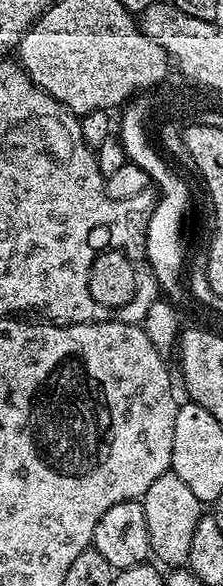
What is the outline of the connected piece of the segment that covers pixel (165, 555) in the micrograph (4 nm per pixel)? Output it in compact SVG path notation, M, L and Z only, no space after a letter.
M172 470L166 471L164 475L157 477L157 481L153 481L153 485L149 485L141 502L145 509L145 525L149 525L151 555L159 558L160 564L168 563L166 566L171 569L186 564L197 521L205 513L204 504L200 503L189 490L189 485L185 485L185 481L181 481L181 477L177 477Z

